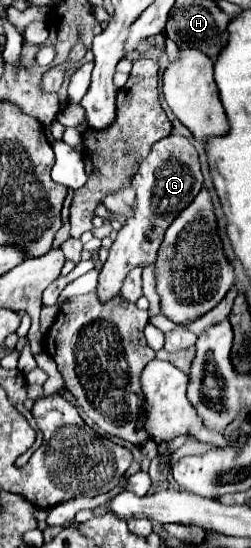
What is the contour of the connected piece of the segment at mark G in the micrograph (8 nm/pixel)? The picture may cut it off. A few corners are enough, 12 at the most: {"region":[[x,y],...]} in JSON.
{"region":[[189,139],[157,141],[131,175],[135,207],[99,273],[107,301],[201,191]]}

